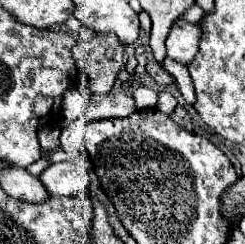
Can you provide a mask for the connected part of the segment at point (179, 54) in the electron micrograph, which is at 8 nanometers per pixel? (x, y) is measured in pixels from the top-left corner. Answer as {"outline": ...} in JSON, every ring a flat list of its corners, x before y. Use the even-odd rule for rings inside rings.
{"outline":[[180,19,178,23,174,23,174,29,170,31,170,37,166,39,168,57,172,57,174,61,182,65,188,65,198,53,200,37,202,37,200,25]]}

